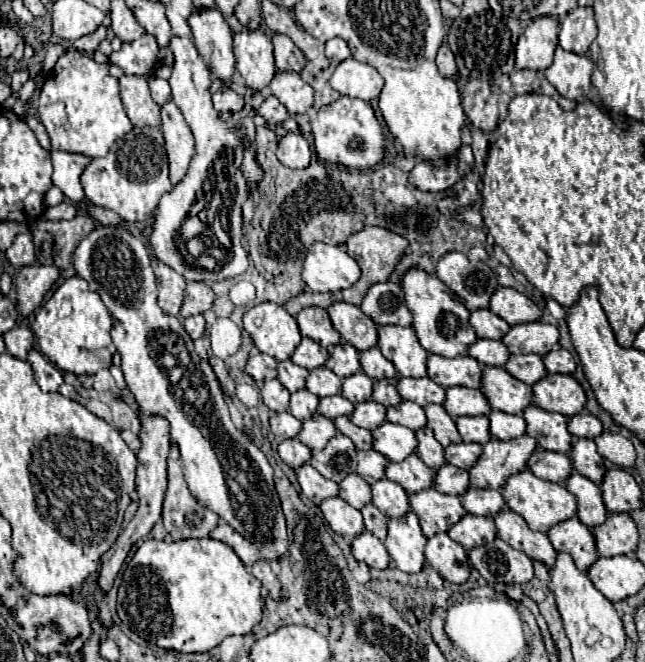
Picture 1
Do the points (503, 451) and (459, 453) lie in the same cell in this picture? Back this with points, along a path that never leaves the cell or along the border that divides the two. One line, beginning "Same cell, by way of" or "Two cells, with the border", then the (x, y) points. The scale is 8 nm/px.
Two cells, with the border (469, 470), (479, 461), (480, 455), (483, 453), (483, 445)

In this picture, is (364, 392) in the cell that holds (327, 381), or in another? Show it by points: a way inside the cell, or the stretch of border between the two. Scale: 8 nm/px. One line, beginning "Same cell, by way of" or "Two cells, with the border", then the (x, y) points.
Two cells, with the border (340, 394), (343, 385), (342, 379)

